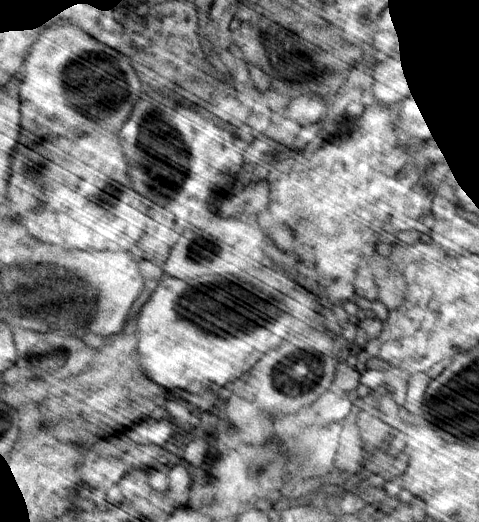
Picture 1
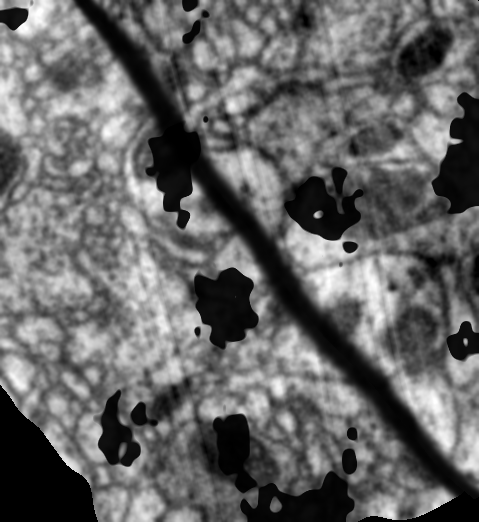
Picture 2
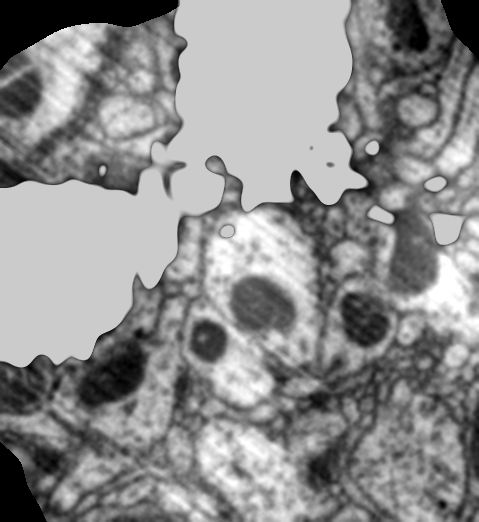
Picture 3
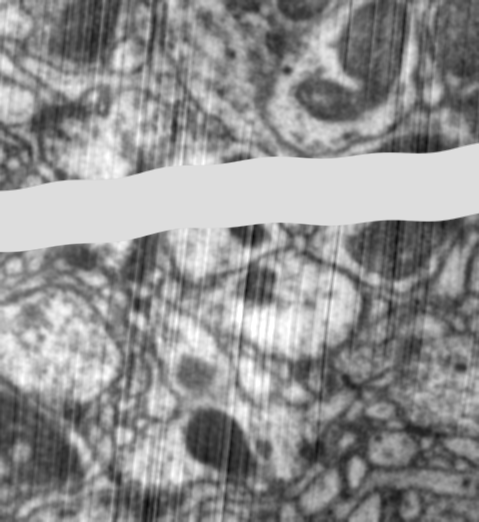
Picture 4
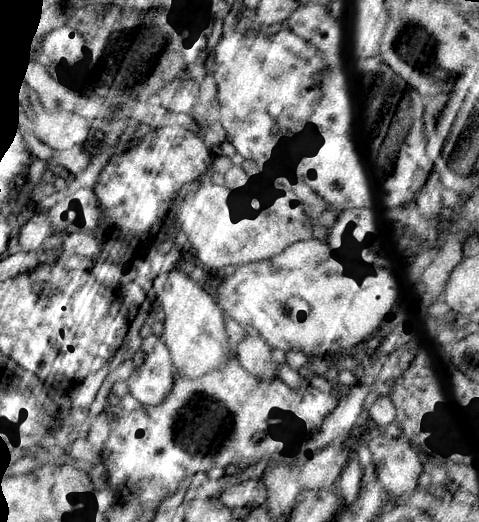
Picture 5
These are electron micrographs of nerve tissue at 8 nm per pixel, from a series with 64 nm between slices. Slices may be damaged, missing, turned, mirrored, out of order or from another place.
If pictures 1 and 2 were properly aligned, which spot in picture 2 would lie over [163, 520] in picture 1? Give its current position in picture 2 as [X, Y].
[213, 17]

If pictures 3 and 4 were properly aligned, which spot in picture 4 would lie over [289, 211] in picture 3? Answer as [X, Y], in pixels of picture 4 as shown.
[329, 357]

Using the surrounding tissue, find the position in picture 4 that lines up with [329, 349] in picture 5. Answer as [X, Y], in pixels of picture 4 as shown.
[312, 349]

